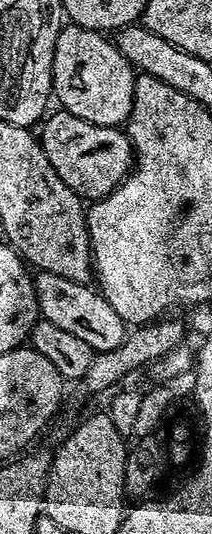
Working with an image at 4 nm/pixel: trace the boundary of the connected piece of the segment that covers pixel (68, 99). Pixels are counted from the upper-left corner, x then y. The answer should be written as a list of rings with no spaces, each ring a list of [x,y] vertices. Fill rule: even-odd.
[[[65,24],[56,37],[54,63],[52,64],[52,91],[55,100],[60,100],[59,108],[78,119],[86,119],[95,125],[120,127],[128,120],[131,113],[132,96],[135,93],[137,74],[131,63],[118,51],[115,40],[108,41],[103,32],[87,29],[81,25]]]

